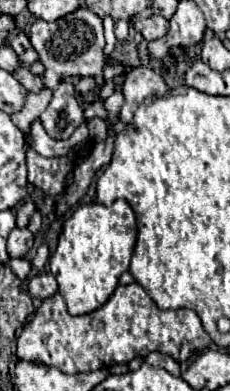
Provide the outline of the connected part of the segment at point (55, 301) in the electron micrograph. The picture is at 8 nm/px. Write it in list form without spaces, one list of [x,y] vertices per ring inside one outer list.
[[[138,283],[118,285],[114,295],[96,311],[72,317],[60,293],[42,301],[32,321],[24,325],[18,337],[16,355],[20,361],[36,361],[56,367],[62,373],[88,373],[116,363],[130,363],[134,357],[146,357],[152,351],[170,355],[186,363],[194,353],[210,347],[210,337],[202,329],[200,317],[190,309],[162,311]]]

